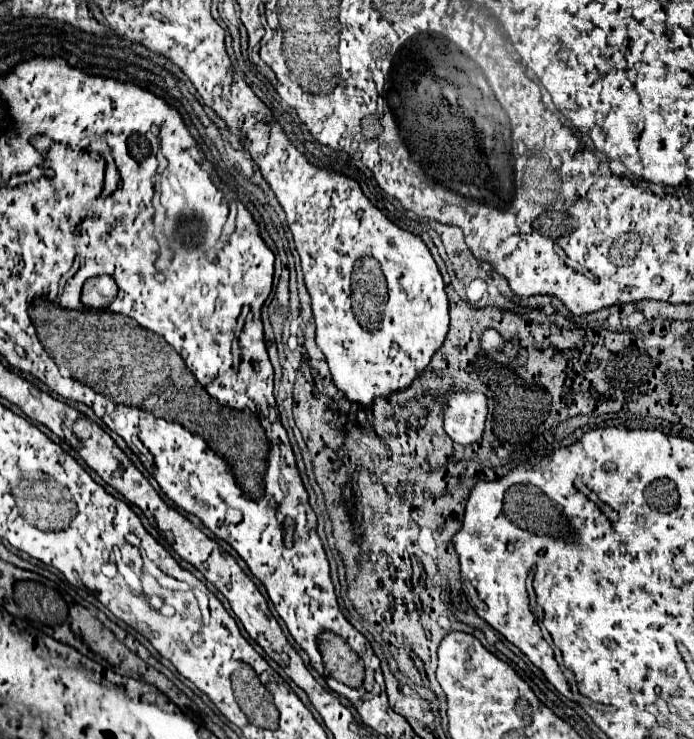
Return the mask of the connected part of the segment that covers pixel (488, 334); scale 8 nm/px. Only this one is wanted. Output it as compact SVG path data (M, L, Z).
M487 329L483 335L481 335L481 347L485 349L485 351L489 351L489 349L501 349L503 347L503 337L495 331L495 329Z

